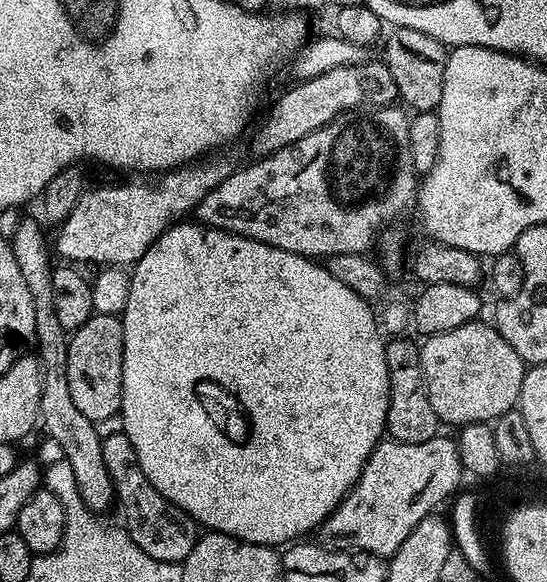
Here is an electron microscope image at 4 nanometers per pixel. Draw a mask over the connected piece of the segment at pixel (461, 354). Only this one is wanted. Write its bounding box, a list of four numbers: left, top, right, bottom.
[419,319,526,427]

